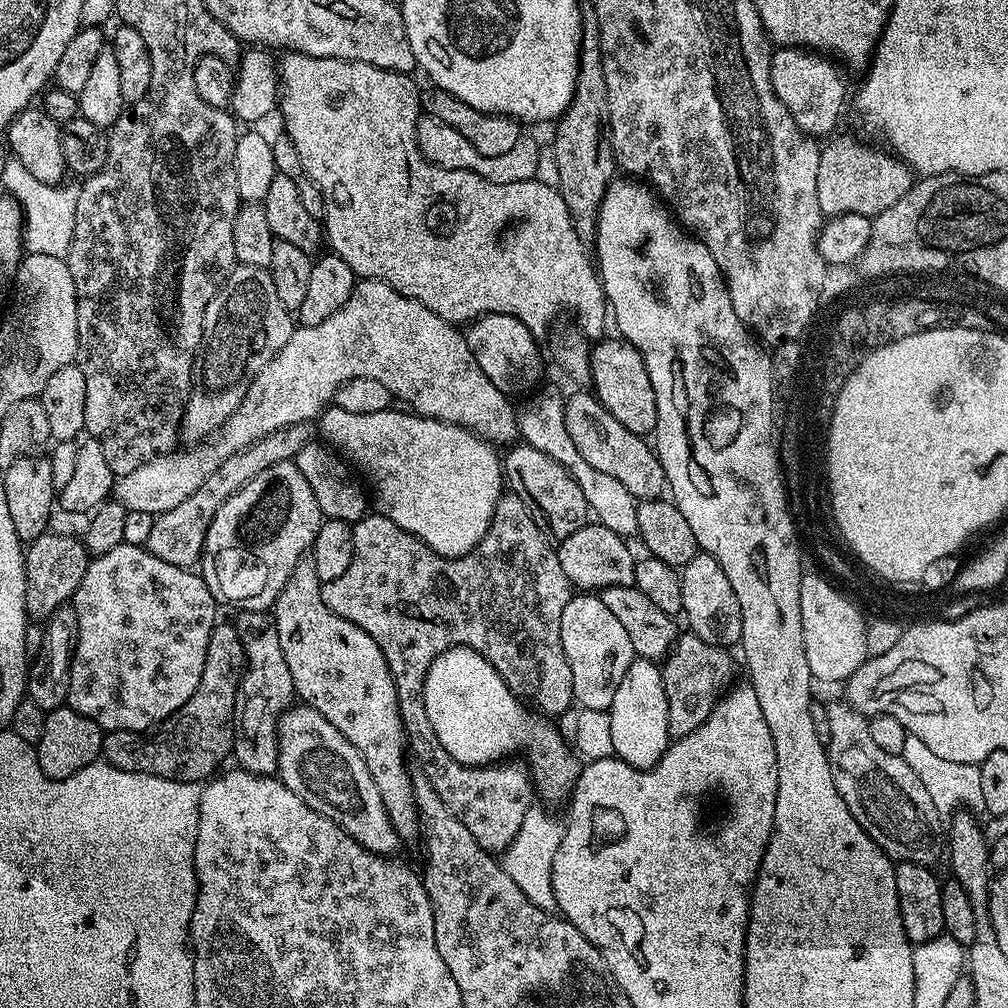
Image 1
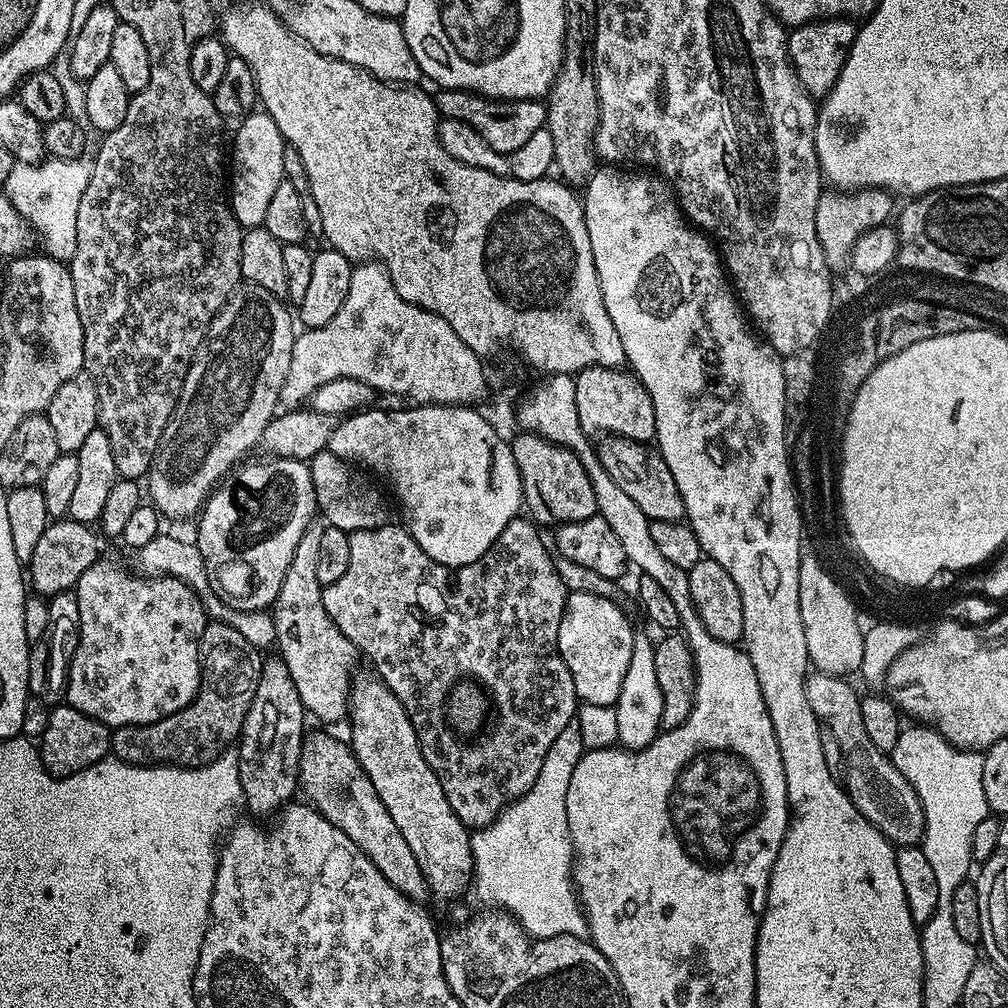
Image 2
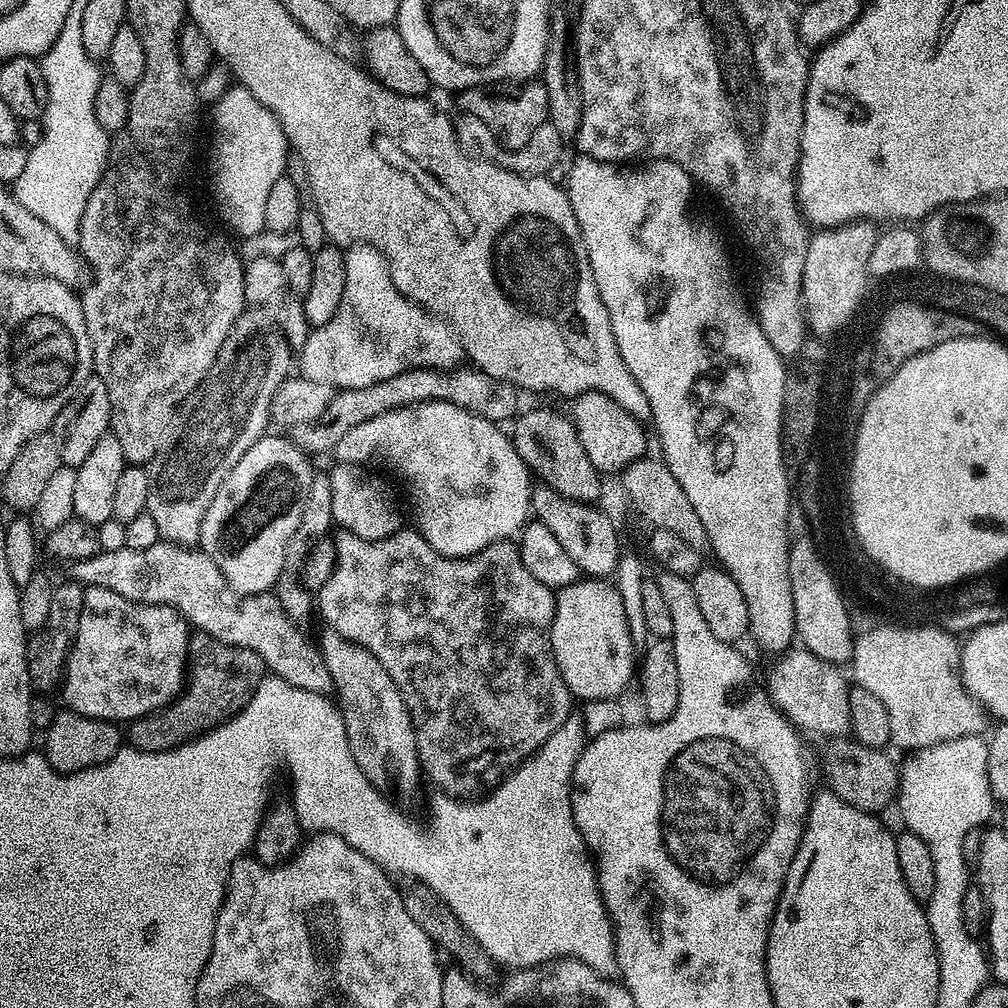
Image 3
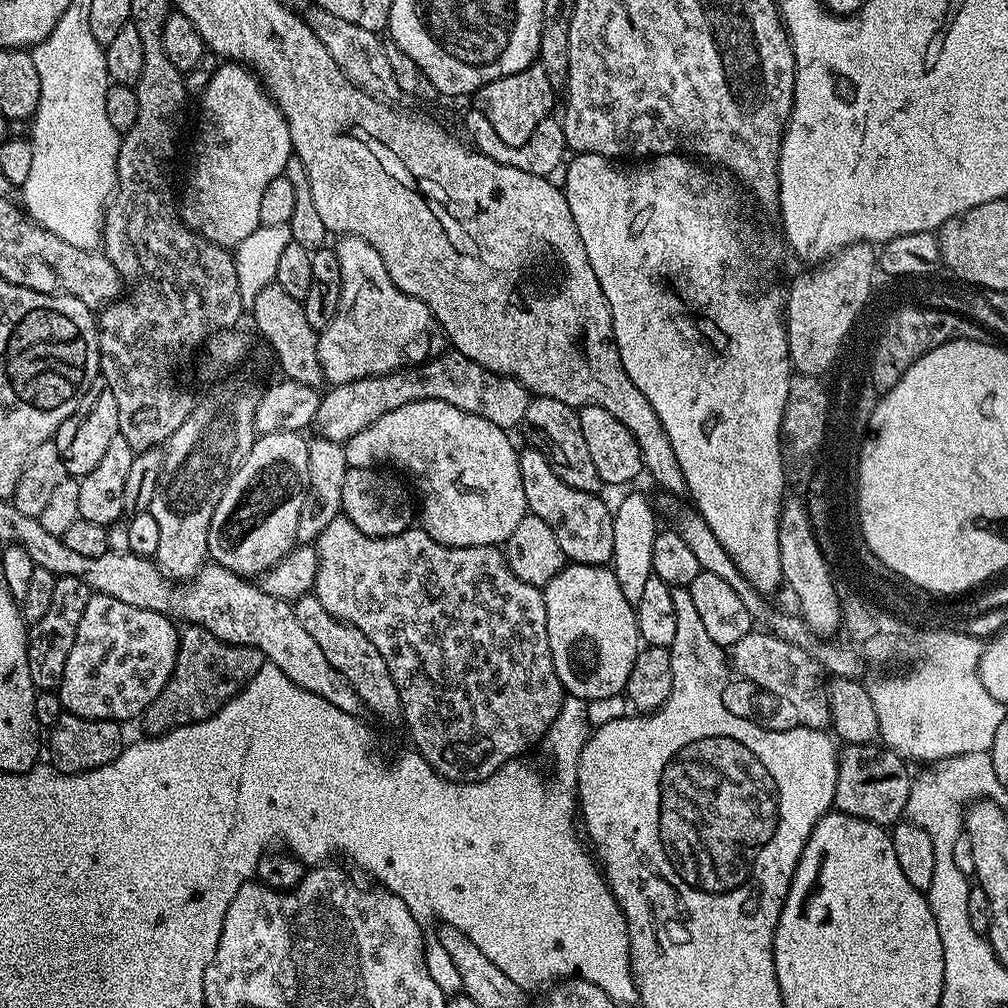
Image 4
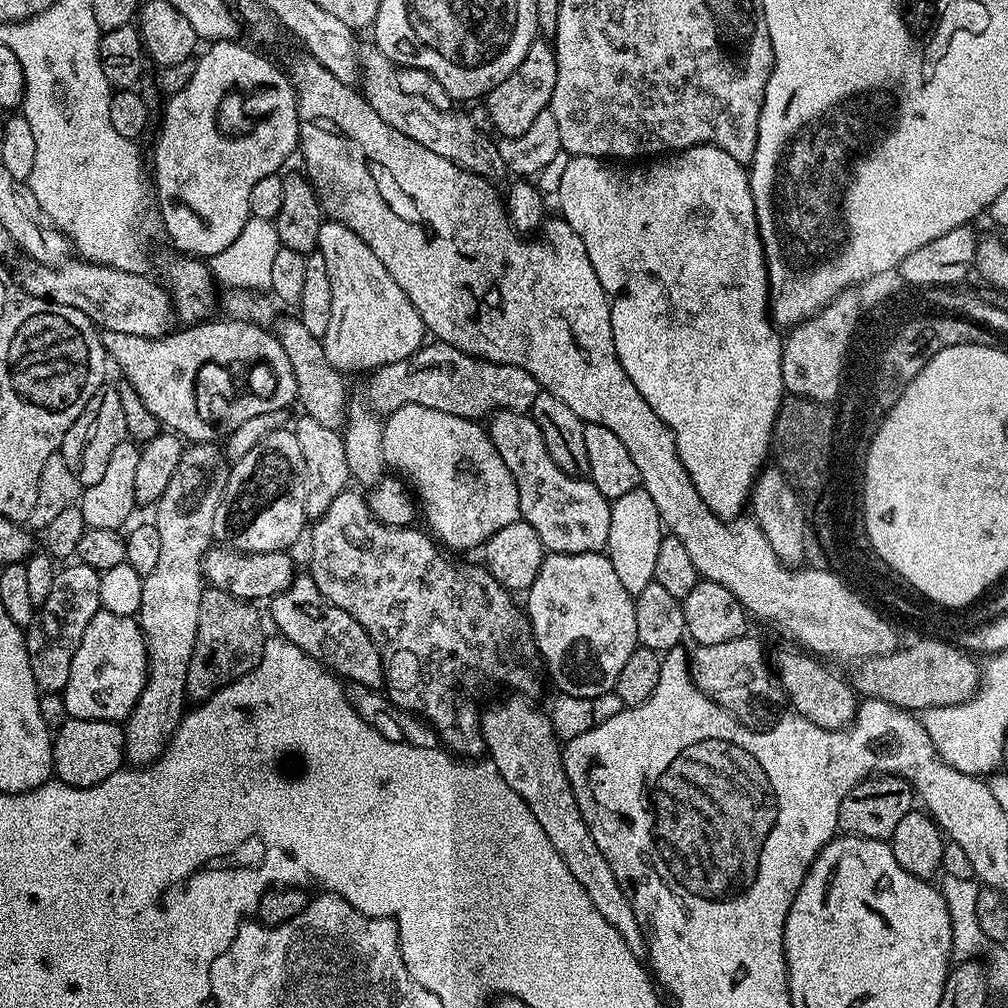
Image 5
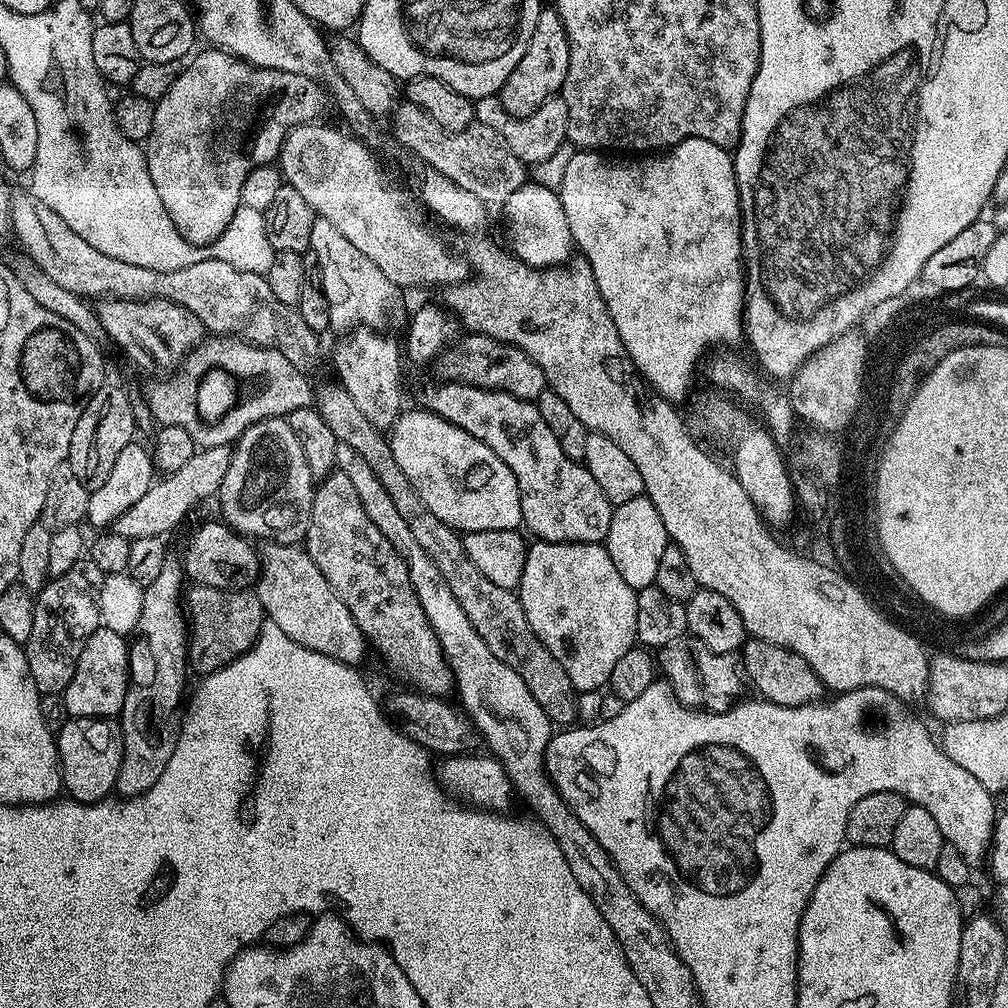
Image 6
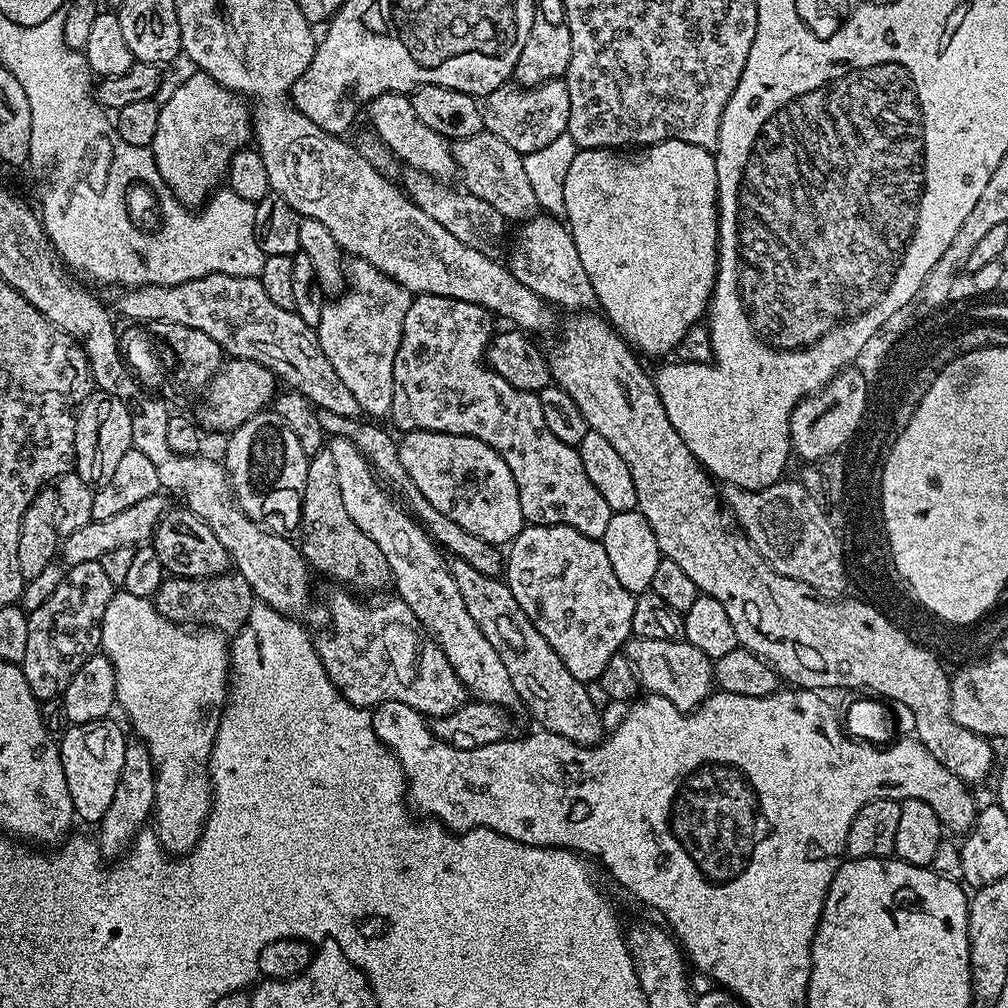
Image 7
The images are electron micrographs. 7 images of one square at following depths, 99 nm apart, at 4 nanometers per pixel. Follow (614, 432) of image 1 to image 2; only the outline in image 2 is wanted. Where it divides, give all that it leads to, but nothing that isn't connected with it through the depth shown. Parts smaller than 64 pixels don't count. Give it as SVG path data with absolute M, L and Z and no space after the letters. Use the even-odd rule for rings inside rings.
M605 435L601 440L604 441L595 449L596 456L602 462L606 474L618 482L618 487L641 508L642 514L646 514L651 521L674 522L685 519L682 494L674 482L670 467L655 447L621 436Z

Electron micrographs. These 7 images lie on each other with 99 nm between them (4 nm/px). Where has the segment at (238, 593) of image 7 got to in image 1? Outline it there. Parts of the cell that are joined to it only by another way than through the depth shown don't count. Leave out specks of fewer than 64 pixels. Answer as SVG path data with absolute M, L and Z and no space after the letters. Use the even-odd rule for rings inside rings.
M232 622L217 623L210 634L210 646L206 650L206 662L202 670L202 678L198 682L198 690L194 690L192 697L178 711L167 716L162 723L156 724L153 728L148 728L144 732L118 730L107 733L104 738L103 759L118 770L126 770L134 774L150 774L187 784L200 784L207 781L221 767L219 764L232 756L236 691L240 685L240 677L243 675L244 651L236 633L236 625Z

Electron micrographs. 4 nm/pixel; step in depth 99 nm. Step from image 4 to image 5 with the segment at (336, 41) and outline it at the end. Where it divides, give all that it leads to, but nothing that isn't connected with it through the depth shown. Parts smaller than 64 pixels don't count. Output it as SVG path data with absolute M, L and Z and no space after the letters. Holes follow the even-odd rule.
M361 43L358 48L362 69L362 94L370 102L370 106L386 122L386 126L394 126L398 134L406 134L406 138L414 138L418 146L426 146L426 150L434 150L434 154L442 154L459 168L473 172L479 176L497 178L505 175L506 169L496 149L496 140L488 137L483 128L474 126L471 115L459 116L456 110L443 112L438 106L430 106L423 98L414 98L414 94L406 94L398 87L397 65L393 64L375 43Z

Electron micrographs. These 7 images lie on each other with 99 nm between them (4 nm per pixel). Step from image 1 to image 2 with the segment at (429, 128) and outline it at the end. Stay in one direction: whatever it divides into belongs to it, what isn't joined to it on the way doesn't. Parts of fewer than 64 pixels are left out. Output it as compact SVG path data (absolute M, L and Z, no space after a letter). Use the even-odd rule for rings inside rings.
M454 118L441 119L438 126L440 144L458 162L466 166L478 166L482 170L490 170L490 174L505 176L508 180L542 180L553 171L556 159L554 158L554 138L550 138L550 130L545 126L536 131L525 144L518 146L513 152L499 152L494 146L486 146L485 140L478 134L478 130L466 126L466 122L458 122Z

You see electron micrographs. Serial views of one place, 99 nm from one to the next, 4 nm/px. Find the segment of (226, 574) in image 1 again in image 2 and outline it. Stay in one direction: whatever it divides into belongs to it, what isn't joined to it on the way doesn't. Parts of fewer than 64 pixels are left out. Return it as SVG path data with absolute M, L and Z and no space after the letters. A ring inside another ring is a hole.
M263 458L264 460L256 460L253 464L247 462L241 463L213 491L212 495L204 502L204 507L199 513L198 521L200 525L196 528L196 536L194 535L194 543L200 547L202 554L202 562L206 562L206 574L208 575L208 586L213 594L226 606L230 606L239 612L259 612L261 610L271 609L272 603L278 598L278 590L282 590L282 578L286 578L286 570L290 566L290 558L294 558L294 550L298 547L298 541L302 538L303 531L306 526L317 515L316 495L314 494L314 482L310 478L310 470L307 463L302 460L278 460L275 458Z

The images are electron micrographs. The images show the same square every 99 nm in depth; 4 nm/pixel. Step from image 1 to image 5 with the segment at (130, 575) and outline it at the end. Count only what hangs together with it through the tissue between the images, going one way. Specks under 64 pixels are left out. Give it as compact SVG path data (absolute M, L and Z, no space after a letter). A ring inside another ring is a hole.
M101 610L94 614L94 618L90 618L90 624L86 626L86 634L82 634L82 642L78 642L78 650L74 650L74 658L70 662L70 676L66 678L62 695L69 717L73 720L124 722L134 710L147 681L148 647L139 623L133 617L119 616Z

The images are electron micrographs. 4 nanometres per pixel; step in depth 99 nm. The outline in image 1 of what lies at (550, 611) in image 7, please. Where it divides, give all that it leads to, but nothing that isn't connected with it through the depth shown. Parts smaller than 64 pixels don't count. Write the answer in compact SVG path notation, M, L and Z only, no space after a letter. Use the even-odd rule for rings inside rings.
M576 594L562 610L562 650L570 662L572 698L580 708L607 712L634 659L629 635L596 594Z

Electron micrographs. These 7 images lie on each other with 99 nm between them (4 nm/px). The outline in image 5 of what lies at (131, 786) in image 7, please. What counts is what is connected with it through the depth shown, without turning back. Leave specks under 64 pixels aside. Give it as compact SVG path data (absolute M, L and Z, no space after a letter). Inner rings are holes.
M192 442L185 447L184 453L182 454L182 462L178 462L178 470L174 470L174 478L170 478L166 490L162 490L162 498L157 500L154 505L154 511L156 511L154 523L158 530L158 539L160 539L160 552L154 570L150 570L150 574L143 577L144 585L142 586L142 602L140 603L140 610L138 613L138 623L140 629L144 631L144 641L148 647L148 681L142 690L142 694L138 698L138 702L134 706L134 710L128 715L127 721L123 725L124 754L127 763L132 766L147 766L154 763L154 761L163 754L164 749L167 748L169 742L171 742L173 734L178 730L180 721L183 720L186 715L186 707L184 708L184 704L186 705L186 693L188 690L188 687L186 686L186 674L190 670L190 658L194 652L194 638L198 638L198 614L200 613L202 594L206 587L206 581L204 579L204 556L214 544L214 537L212 535L212 531L214 530L214 514L218 510L220 499L226 490L226 482L228 481L228 474L230 471L230 461L228 457L224 455L223 447L216 445L215 448L214 445L208 443L209 442Z

